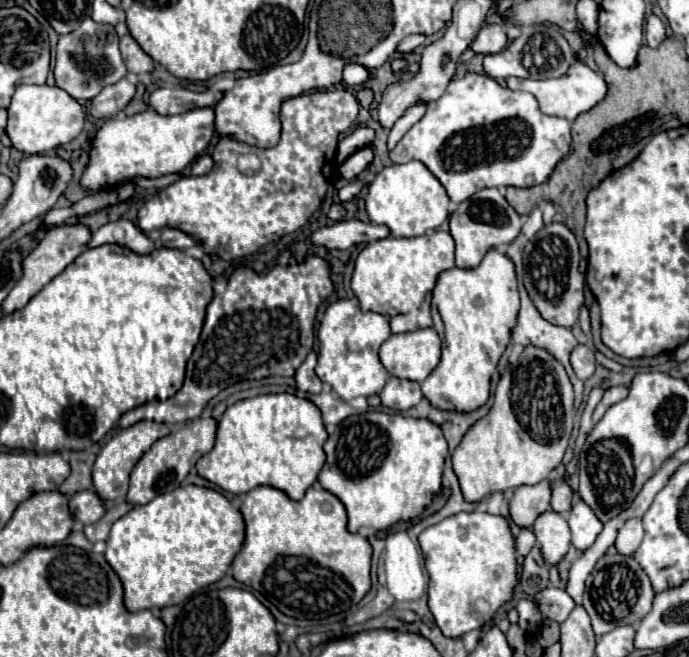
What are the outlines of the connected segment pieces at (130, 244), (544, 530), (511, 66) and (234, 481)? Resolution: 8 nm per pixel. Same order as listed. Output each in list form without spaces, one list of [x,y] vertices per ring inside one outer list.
[[[124,218],[116,222],[108,222],[100,226],[96,232],[92,232],[88,240],[88,248],[96,248],[102,244],[120,244],[128,250],[134,250],[136,254],[150,254],[156,250],[154,242],[150,242],[136,224]]]
[[[546,510],[536,518],[532,530],[542,546],[544,560],[548,564],[558,564],[570,546],[570,528],[564,514]]]
[[[524,32],[520,38],[510,42],[502,52],[484,56],[484,70],[492,78],[532,78],[532,72],[522,66],[522,48],[534,32]]]
[[[260,394],[254,398],[238,400],[232,404],[224,416],[218,422],[216,432],[216,444],[214,448],[204,454],[196,470],[202,478],[210,480],[212,484],[218,484],[222,490],[232,494],[244,494],[250,492],[256,486],[274,486],[278,490],[284,490],[292,500],[300,500],[304,492],[316,482],[318,472],[322,470],[322,464],[326,460],[326,454],[322,450],[322,444],[326,442],[328,432],[322,424],[320,408],[314,406],[306,398],[298,398],[294,394]]]

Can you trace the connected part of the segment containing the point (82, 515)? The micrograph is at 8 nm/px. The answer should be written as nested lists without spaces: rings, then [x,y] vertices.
[[[84,490],[84,492],[76,492],[74,496],[70,496],[70,514],[74,520],[82,522],[82,524],[94,524],[104,516],[104,504],[102,500],[96,496],[94,490]]]

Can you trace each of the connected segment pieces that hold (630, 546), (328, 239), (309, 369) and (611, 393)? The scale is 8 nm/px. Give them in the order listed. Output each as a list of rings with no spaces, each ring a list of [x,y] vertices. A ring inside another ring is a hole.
[[[632,518],[632,520],[626,520],[624,526],[618,530],[618,538],[616,538],[616,550],[620,554],[634,554],[636,548],[640,546],[642,542],[642,536],[644,536],[644,528],[642,528],[642,520],[640,518]]]
[[[342,220],[332,226],[318,228],[314,234],[310,234],[310,240],[314,246],[326,246],[328,250],[332,250],[332,248],[346,250],[360,242],[368,244],[368,242],[386,238],[388,234],[390,234],[390,230],[386,226],[378,226],[378,224],[370,224],[370,222],[366,224],[360,220],[350,220],[350,222]]]
[[[312,350],[312,352],[306,356],[306,360],[302,362],[302,366],[298,366],[298,370],[294,372],[294,380],[296,380],[298,390],[302,390],[302,392],[312,392],[312,394],[318,394],[318,392],[322,390],[322,382],[320,382],[320,378],[316,376],[314,366],[316,366],[316,352]]]
[[[612,386],[612,388],[608,388],[608,390],[604,392],[602,400],[598,402],[598,406],[594,408],[592,422],[598,422],[598,420],[604,416],[604,412],[608,410],[608,406],[612,406],[612,404],[620,402],[622,398],[626,398],[626,394],[628,394],[628,390],[626,390],[626,388],[622,388],[622,386]]]

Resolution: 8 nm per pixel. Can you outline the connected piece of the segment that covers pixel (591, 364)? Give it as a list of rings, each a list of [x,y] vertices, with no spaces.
[[[582,344],[576,346],[570,356],[570,362],[572,362],[572,368],[580,380],[588,380],[596,370],[594,350],[590,346],[582,346]]]

